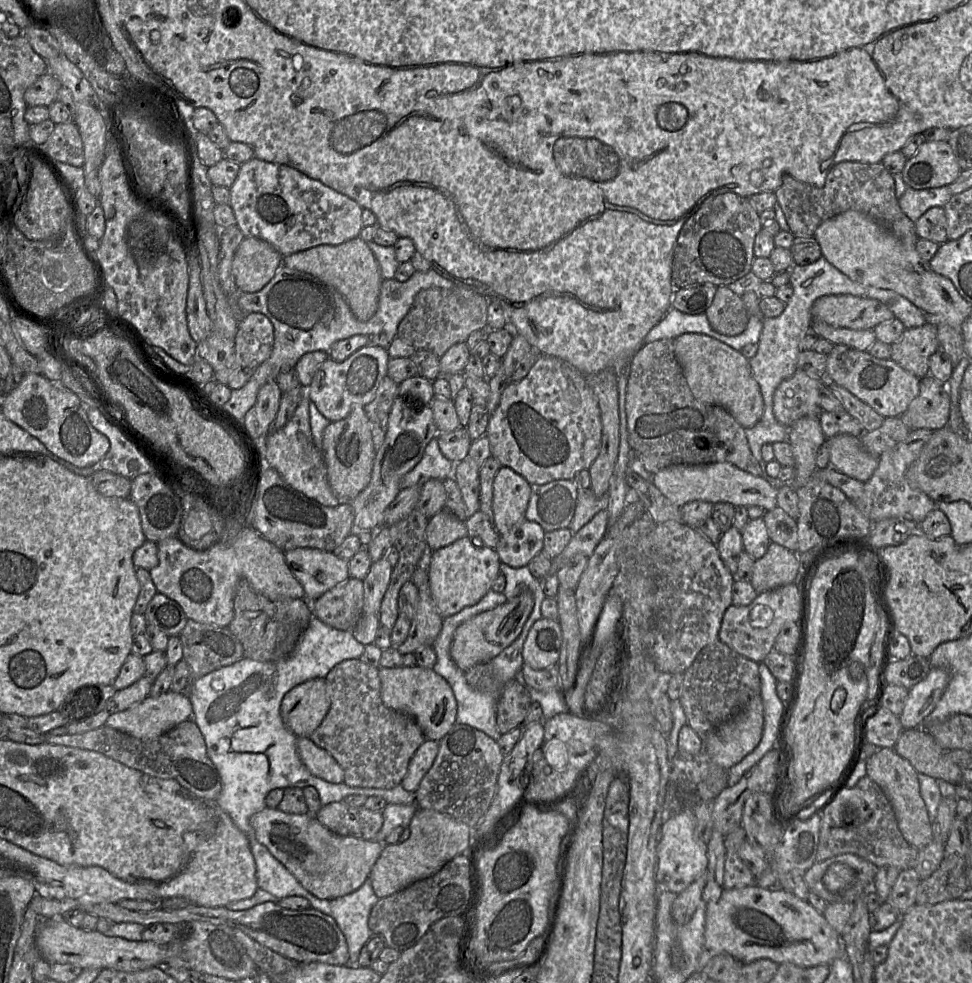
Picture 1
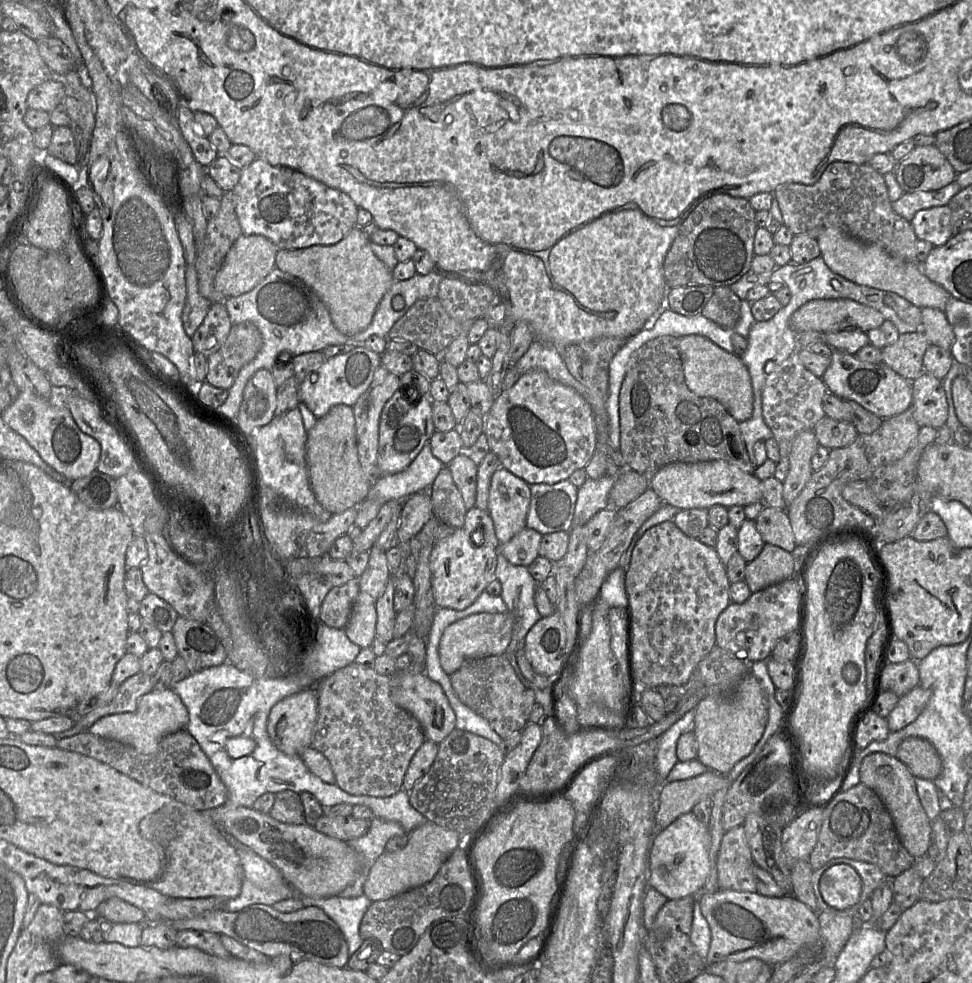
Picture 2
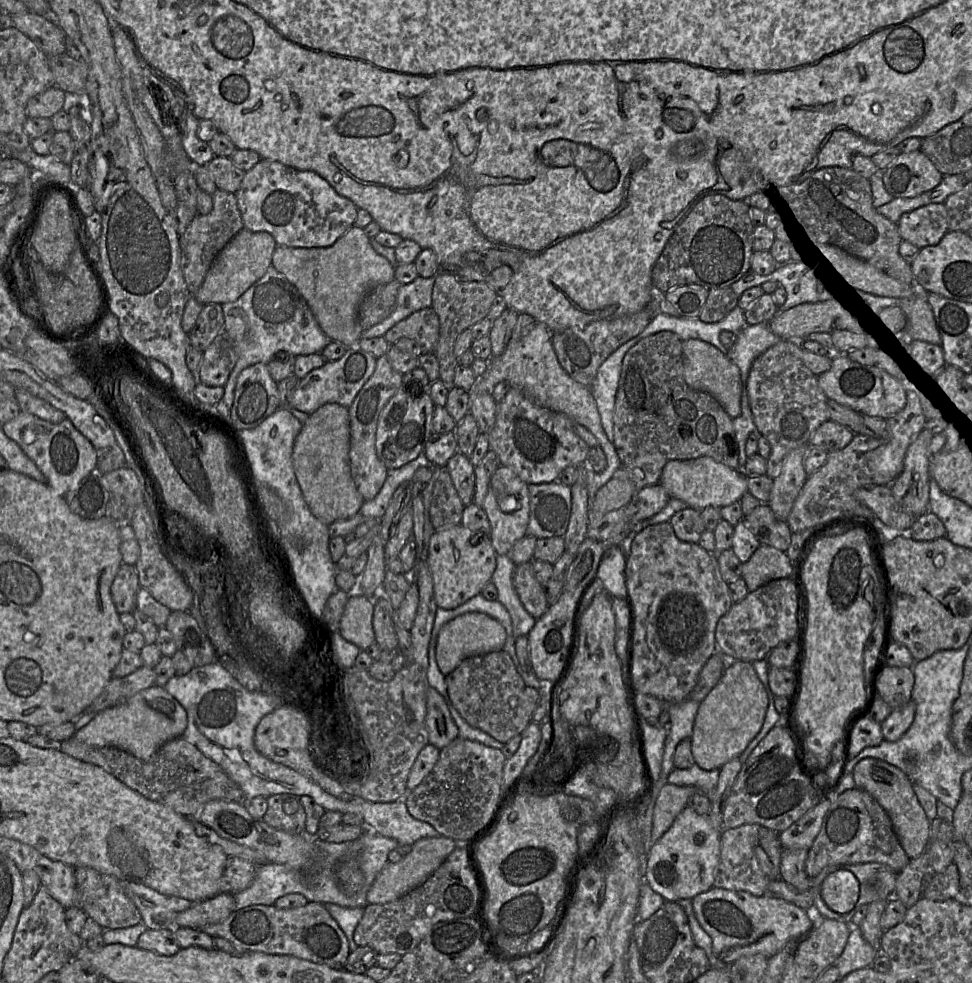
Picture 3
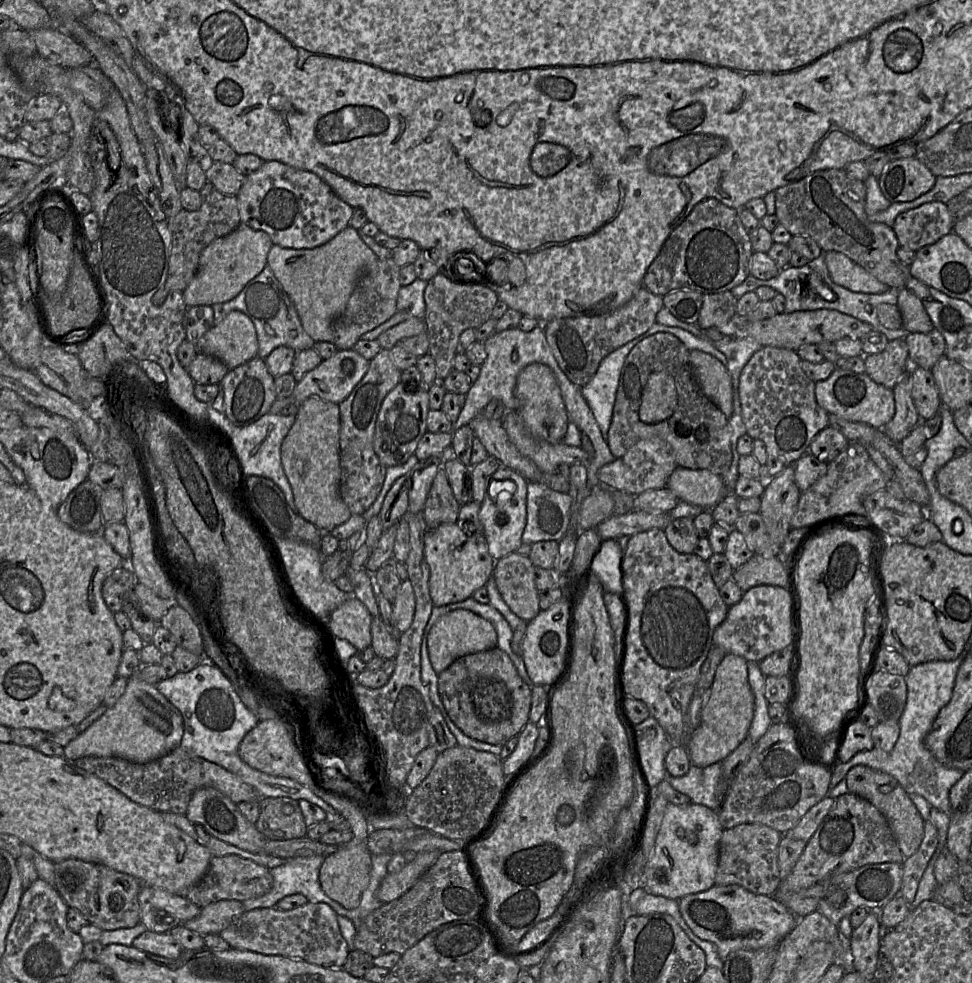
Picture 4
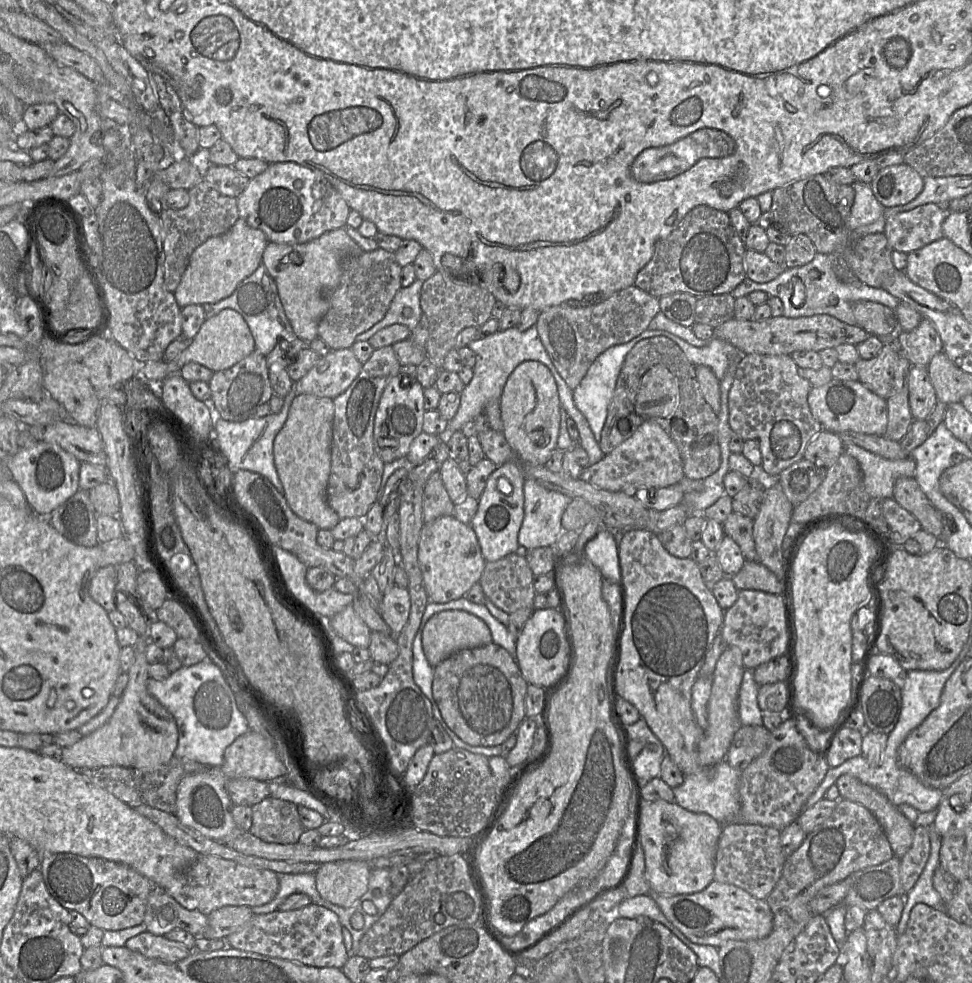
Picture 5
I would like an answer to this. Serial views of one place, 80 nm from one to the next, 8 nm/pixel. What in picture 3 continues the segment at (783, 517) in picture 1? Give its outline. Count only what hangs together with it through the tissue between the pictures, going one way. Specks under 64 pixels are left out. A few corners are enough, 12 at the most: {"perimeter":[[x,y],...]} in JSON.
{"perimeter":[[767,504],[742,522],[761,545],[786,552],[792,532]]}

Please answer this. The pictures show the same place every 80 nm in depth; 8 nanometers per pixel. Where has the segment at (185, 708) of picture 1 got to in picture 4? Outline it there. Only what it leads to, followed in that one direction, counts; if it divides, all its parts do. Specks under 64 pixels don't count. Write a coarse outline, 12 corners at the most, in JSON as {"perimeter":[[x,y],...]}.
{"perimeter":[[135,671],[63,747],[146,764],[179,747],[180,711]]}

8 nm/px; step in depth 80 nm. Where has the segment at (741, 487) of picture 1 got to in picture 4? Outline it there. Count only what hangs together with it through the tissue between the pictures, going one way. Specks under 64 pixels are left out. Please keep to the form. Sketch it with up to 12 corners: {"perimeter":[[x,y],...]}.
{"perimeter":[[676,467],[667,485],[680,501],[711,510],[720,475]]}

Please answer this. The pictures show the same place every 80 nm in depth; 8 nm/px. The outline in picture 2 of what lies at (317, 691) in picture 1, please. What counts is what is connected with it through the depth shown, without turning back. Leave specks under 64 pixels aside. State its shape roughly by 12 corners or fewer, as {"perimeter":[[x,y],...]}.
{"perimeter":[[314,687],[276,703],[267,720],[273,745],[300,756],[311,745]]}

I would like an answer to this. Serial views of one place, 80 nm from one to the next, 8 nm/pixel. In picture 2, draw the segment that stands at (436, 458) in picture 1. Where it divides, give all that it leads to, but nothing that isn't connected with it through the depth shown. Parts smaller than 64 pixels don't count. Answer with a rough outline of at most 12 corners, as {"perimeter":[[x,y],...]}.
{"perimeter":[[427,442],[405,470],[381,475],[367,499],[404,501],[444,466]]}

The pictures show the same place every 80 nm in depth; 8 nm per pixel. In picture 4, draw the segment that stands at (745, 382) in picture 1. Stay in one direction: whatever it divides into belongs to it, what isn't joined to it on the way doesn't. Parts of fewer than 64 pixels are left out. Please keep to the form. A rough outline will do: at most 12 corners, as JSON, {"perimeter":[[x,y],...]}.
{"perimeter":[[689,351],[703,393],[728,417],[732,378],[720,360]]}

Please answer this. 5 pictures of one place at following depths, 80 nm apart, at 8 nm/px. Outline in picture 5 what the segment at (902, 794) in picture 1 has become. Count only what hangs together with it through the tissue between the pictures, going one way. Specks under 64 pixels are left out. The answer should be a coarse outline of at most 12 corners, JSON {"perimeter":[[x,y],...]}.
{"perimeter":[[849,774],[840,798],[867,808],[897,858],[910,849],[915,825],[874,787]]}

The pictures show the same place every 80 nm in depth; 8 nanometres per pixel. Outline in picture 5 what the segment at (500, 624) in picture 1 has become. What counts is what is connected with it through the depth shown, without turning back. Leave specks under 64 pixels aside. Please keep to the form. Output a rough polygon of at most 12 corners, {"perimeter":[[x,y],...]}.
{"perimeter":[[462,610],[434,615],[422,632],[433,668],[490,643],[486,623]]}

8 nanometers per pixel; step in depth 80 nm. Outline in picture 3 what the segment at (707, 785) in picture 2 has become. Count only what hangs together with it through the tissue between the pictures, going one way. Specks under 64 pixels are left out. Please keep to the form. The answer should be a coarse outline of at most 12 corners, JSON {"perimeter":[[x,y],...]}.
{"perimeter":[[666,783],[654,806],[651,842],[670,828],[695,786]]}

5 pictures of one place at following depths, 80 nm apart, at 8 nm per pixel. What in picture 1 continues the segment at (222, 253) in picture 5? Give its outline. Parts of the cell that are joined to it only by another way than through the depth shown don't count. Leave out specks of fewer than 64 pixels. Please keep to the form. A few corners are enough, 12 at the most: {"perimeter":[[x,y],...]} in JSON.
{"perimeter":[[245,237],[232,260],[239,291],[261,290],[282,264],[269,242]]}

